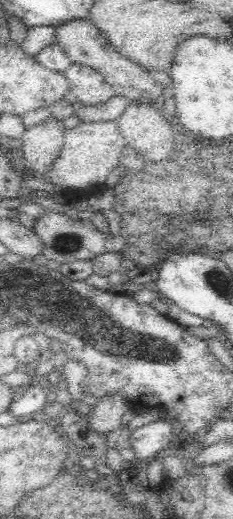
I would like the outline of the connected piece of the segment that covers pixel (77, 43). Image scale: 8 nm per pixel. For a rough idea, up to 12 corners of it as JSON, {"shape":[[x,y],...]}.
{"shape":[[90,19],[53,28],[70,64],[115,94],[159,105],[163,86],[118,53]]}

